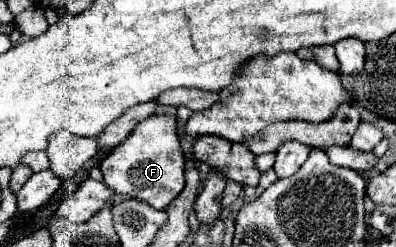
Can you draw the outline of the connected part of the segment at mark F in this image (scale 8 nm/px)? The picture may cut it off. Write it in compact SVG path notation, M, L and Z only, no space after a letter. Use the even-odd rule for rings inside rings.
M159 113L141 121L137 129L117 145L103 161L103 183L121 195L137 197L155 209L167 209L167 205L183 191L183 151L177 137L177 117Z

